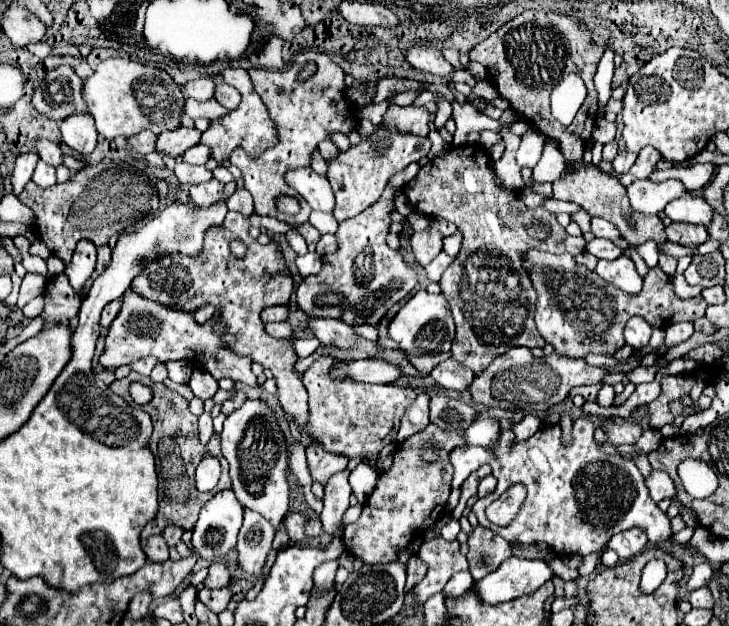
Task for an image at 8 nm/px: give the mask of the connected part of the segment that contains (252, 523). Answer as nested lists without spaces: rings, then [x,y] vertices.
[[[245,509],[243,527],[239,531],[239,543],[237,543],[239,565],[243,571],[253,575],[263,569],[265,559],[271,551],[273,537],[275,537],[273,525],[269,525],[269,521],[261,517],[261,513]]]

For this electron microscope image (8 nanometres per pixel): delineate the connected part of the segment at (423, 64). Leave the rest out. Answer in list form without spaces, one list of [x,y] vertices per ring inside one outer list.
[[[411,47],[405,51],[405,57],[415,69],[419,69],[423,73],[431,73],[431,75],[437,75],[443,79],[451,79],[451,75],[453,75],[453,65],[445,61],[441,51],[425,49],[425,47]]]

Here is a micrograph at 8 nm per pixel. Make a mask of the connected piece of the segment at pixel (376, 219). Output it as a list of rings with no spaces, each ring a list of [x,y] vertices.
[[[387,187],[381,199],[365,209],[365,213],[339,223],[339,231],[335,233],[339,249],[323,257],[321,271],[315,277],[305,277],[297,287],[297,303],[309,317],[335,317],[349,325],[377,325],[379,319],[415,287],[417,273],[385,243],[391,223],[389,215],[393,211],[391,197]]]

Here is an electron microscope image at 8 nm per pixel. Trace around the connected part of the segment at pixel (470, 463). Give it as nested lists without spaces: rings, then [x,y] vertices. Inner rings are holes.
[[[577,419],[573,421],[575,427],[575,443],[573,447],[563,447],[561,443],[561,429],[559,425],[549,427],[549,429],[539,429],[533,437],[517,443],[517,447],[513,447],[511,451],[507,451],[507,439],[515,439],[515,433],[503,431],[501,437],[497,439],[497,445],[493,449],[493,453],[489,453],[489,449],[481,449],[481,447],[457,447],[451,451],[451,465],[455,469],[453,473],[453,487],[459,487],[467,475],[475,469],[479,469],[481,465],[489,465],[492,469],[492,475],[497,479],[495,491],[487,497],[478,499],[473,505],[473,512],[478,518],[478,522],[483,527],[491,529],[497,535],[501,535],[503,539],[507,539],[509,543],[521,543],[521,545],[535,545],[535,543],[547,543],[551,547],[551,551],[555,555],[591,555],[591,553],[599,553],[607,541],[629,527],[639,527],[647,533],[651,543],[661,543],[667,541],[671,537],[671,519],[667,517],[667,513],[663,513],[657,503],[649,497],[649,491],[643,483],[643,475],[639,473],[639,469],[635,467],[635,463],[625,461],[621,457],[611,457],[605,455],[593,441],[591,431],[595,431],[593,423],[589,419]],[[515,483],[523,483],[527,487],[527,499],[521,505],[521,511],[517,515],[517,519],[507,526],[491,526],[491,522],[485,518],[485,509],[495,500],[498,499],[507,487],[515,485]]]

